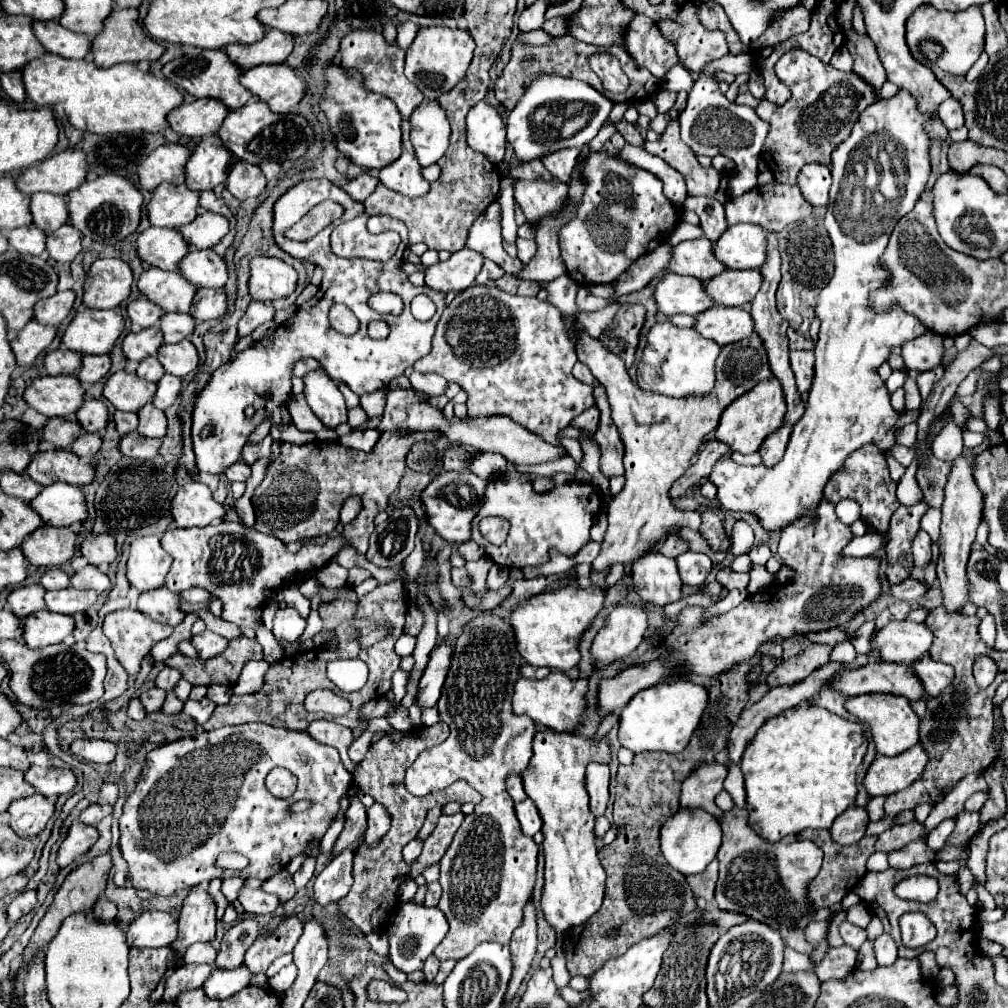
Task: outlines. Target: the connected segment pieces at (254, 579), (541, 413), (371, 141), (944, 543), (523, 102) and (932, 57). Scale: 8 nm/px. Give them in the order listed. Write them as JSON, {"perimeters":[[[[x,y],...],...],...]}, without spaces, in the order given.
{"perimeters":[[[[218,521],[202,529],[170,527],[162,537],[162,547],[174,559],[172,569],[166,575],[166,587],[174,593],[182,593],[190,587],[204,587],[222,603],[224,621],[256,629],[262,619],[262,609],[268,603],[266,591],[276,593],[278,589],[298,583],[302,575],[316,573],[342,545],[346,545],[346,539],[338,535],[328,537],[324,543],[310,543],[304,549],[290,553],[280,539],[258,533],[254,527],[246,527],[240,521]]],[[[470,285],[444,309],[434,333],[432,351],[414,363],[414,371],[436,373],[458,383],[468,395],[466,407],[470,419],[506,415],[522,427],[542,435],[546,441],[556,443],[558,431],[568,427],[574,417],[594,405],[592,387],[572,375],[576,361],[576,347],[568,337],[568,327],[558,307],[536,297],[512,295],[498,287]]],[[[330,65],[326,69],[326,75],[328,89],[326,99],[320,103],[320,107],[326,113],[340,153],[350,157],[352,163],[372,169],[382,169],[396,161],[402,153],[402,119],[396,111],[396,105],[382,95],[366,91],[364,85],[360,85],[360,75],[356,73],[352,77],[346,77],[340,67]]],[[[974,455],[968,457],[958,457],[954,461],[948,483],[944,487],[944,503],[942,503],[942,525],[940,525],[940,555],[938,555],[938,583],[942,589],[942,599],[944,599],[944,609],[948,613],[960,613],[960,609],[970,601],[970,581],[966,577],[966,563],[972,551],[972,543],[976,537],[976,529],[980,525],[980,511],[982,511],[982,495],[976,491],[976,483],[972,483],[972,459]]],[[[540,75],[508,115],[508,143],[520,163],[542,159],[560,149],[584,147],[602,129],[612,105],[610,99],[584,81]]],[[[922,5],[910,15],[906,23],[906,43],[914,59],[926,67],[938,65],[940,69],[952,75],[968,73],[968,69],[978,61],[980,53],[984,51],[984,37],[986,25],[978,5],[972,5],[956,13],[940,11],[934,5]]]]}

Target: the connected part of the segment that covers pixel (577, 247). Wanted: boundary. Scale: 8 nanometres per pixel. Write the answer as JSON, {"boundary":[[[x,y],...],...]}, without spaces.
{"boundary":[[[592,151],[584,175],[588,175],[588,191],[578,205],[578,217],[560,229],[562,259],[578,285],[614,283],[636,259],[668,241],[680,223],[680,213],[664,195],[656,175],[622,159]]]}

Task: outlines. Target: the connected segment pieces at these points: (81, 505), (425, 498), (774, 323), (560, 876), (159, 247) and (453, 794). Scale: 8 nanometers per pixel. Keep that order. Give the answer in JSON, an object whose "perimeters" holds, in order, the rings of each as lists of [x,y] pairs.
{"perimeters":[[[[52,483],[44,487],[44,491],[30,505],[42,517],[44,525],[70,527],[88,517],[86,497],[78,485]]],[[[442,471],[436,475],[428,487],[420,493],[418,501],[426,511],[426,523],[446,541],[452,545],[466,543],[470,539],[468,533],[468,519],[476,515],[482,503],[482,491],[484,491],[484,479],[472,475],[470,471]]],[[[768,235],[768,263],[760,269],[764,271],[764,287],[760,287],[756,299],[752,301],[752,309],[750,309],[750,315],[756,323],[756,333],[758,337],[762,339],[764,343],[764,349],[768,353],[768,363],[770,363],[770,369],[772,373],[778,377],[782,389],[784,389],[784,397],[786,397],[786,405],[788,405],[788,413],[786,413],[786,423],[794,425],[798,421],[798,417],[804,413],[804,403],[800,399],[800,393],[796,389],[796,381],[794,381],[794,375],[792,375],[792,369],[790,369],[790,363],[788,363],[788,337],[786,337],[786,329],[788,329],[788,321],[784,321],[780,317],[780,313],[776,311],[776,299],[774,299],[774,293],[776,293],[776,287],[780,283],[780,255],[776,251],[776,235]]],[[[542,729],[534,737],[534,755],[522,773],[526,795],[536,803],[542,815],[546,867],[540,907],[556,939],[562,939],[572,927],[582,927],[604,901],[606,871],[598,859],[594,815],[588,809],[586,767],[592,761],[608,765],[610,759],[612,745],[608,737],[594,741],[592,737]]],[[[148,227],[140,233],[136,245],[146,267],[176,271],[184,255],[188,255],[188,243],[176,229]]],[[[440,721],[432,727],[410,729],[400,743],[392,743],[390,737],[384,735],[380,741],[370,745],[366,757],[362,759],[360,767],[356,769],[354,779],[360,785],[360,789],[364,793],[372,795],[374,801],[380,801],[392,817],[390,831],[376,845],[372,845],[372,847],[370,845],[360,845],[354,851],[354,871],[352,871],[354,885],[350,887],[350,893],[346,895],[346,899],[340,899],[340,903],[338,903],[338,911],[344,917],[348,917],[362,935],[382,931],[384,923],[390,921],[392,911],[396,909],[396,901],[398,901],[396,893],[398,893],[398,887],[400,887],[402,879],[416,879],[426,867],[430,867],[432,863],[438,863],[440,857],[444,855],[444,851],[448,849],[448,845],[452,843],[452,837],[458,831],[458,827],[460,827],[460,823],[465,817],[461,811],[453,815],[441,814],[438,823],[436,823],[436,829],[430,833],[430,837],[424,845],[424,853],[414,863],[406,863],[402,859],[402,847],[420,831],[426,811],[435,806],[443,807],[454,801],[478,805],[482,800],[481,795],[464,780],[457,780],[445,789],[426,797],[416,797],[406,791],[404,771],[416,761],[416,757],[424,749],[442,743],[448,737],[448,733],[450,733],[448,725],[444,721]]]]}

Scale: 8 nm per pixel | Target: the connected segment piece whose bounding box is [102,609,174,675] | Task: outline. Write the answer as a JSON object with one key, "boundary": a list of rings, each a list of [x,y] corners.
{"boundary":[[[118,609],[114,613],[108,613],[102,627],[104,627],[104,635],[112,643],[116,659],[120,661],[120,665],[126,669],[128,675],[136,675],[140,671],[140,663],[152,647],[161,640],[166,639],[168,635],[172,635],[172,631],[174,631],[174,627],[156,623],[148,615],[144,615],[136,609]]]}

